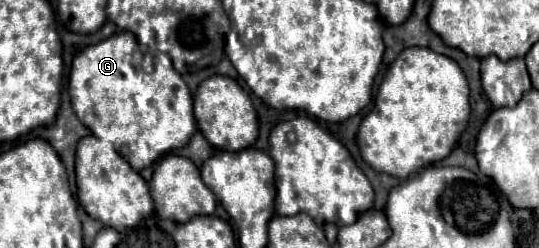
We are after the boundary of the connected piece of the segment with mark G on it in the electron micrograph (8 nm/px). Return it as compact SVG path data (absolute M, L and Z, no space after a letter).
M130 31L114 33L106 41L90 45L80 55L74 57L68 81L72 107L80 123L84 123L90 129L88 135L96 135L102 143L112 145L116 153L122 155L140 177L142 177L140 172L154 161L158 161L162 155L166 155L172 149L184 147L190 141L192 133L196 131L190 89L182 81L182 77L172 69L172 61L166 55L160 55L158 61L154 63L152 73L146 73L142 67L144 55L146 55L144 47L138 43L134 33Z

